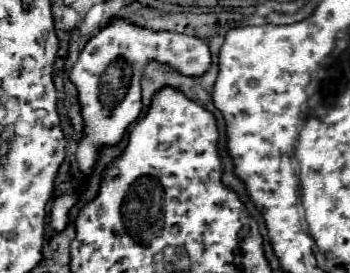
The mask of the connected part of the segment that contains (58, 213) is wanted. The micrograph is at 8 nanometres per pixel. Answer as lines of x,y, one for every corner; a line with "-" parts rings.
75,192
75,194
69,194
69,196
59,196
59,198
55,198
53,208
51,208
51,226
53,226
57,232
61,232
61,230
65,228
65,224
67,224
67,212
69,212
69,208
77,202
77,198
79,198
77,192

